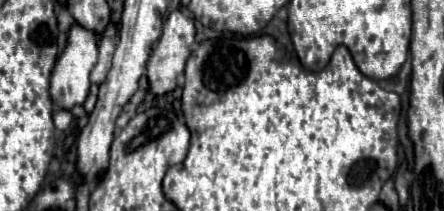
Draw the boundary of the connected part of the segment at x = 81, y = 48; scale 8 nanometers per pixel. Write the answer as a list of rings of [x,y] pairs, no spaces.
[[[72,26],[68,32],[68,46],[64,50],[64,54],[58,58],[54,72],[52,72],[52,82],[50,82],[50,96],[54,100],[54,104],[62,106],[64,110],[74,108],[76,104],[84,104],[88,90],[90,90],[90,72],[96,64],[98,58],[98,42],[96,38],[92,38],[92,34],[88,34],[88,30],[84,30],[82,26]]]

